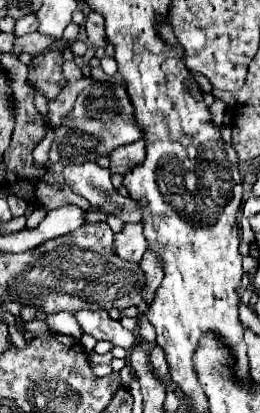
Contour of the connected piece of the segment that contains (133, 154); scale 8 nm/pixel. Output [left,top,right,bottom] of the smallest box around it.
[110,141,144,175]

